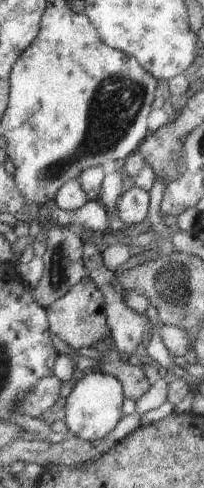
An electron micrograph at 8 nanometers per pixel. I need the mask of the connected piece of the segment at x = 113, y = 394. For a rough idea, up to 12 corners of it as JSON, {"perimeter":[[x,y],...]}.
{"perimeter":[[95,370],[68,398],[73,435],[106,439],[124,418],[124,384]]}

